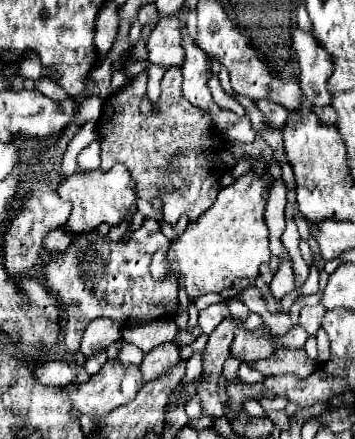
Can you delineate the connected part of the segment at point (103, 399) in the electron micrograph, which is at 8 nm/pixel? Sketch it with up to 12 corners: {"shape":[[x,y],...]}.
{"shape":[[107,360],[85,384],[67,384],[71,414],[109,414],[143,386],[137,366]]}

